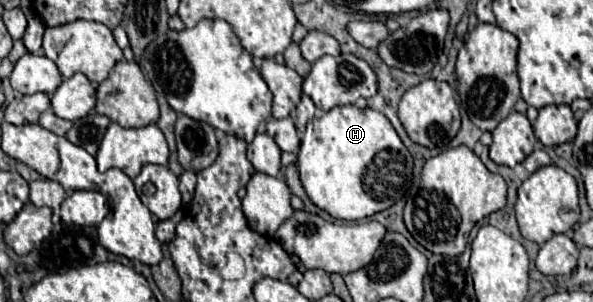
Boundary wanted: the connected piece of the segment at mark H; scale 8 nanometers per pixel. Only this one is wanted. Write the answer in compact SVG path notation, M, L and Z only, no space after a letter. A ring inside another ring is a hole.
M341 105L333 107L321 117L315 117L311 121L311 127L313 129L307 133L307 137L301 139L297 153L297 171L303 189L319 209L327 211L335 219L357 221L389 209L405 195L413 177L413 159L383 113L369 107L359 109L357 105Z

